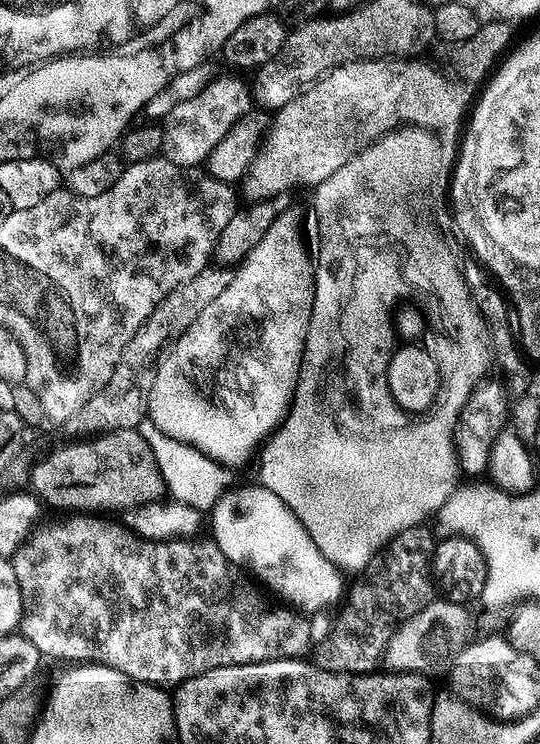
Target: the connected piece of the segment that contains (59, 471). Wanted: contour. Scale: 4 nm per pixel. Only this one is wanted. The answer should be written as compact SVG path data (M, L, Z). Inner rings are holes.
M127 428L113 432L101 432L87 438L76 438L72 444L56 448L45 460L36 464L32 472L31 491L45 505L52 508L76 508L72 510L92 510L88 508L124 508L131 510L139 504L149 504L165 495L164 479L158 470L158 462L146 442L143 431Z

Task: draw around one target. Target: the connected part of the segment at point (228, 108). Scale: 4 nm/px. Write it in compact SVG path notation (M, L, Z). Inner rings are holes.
M243 75L220 76L212 78L209 83L199 91L194 98L181 102L170 114L164 117L163 155L170 162L183 168L194 168L203 165L208 155L220 142L230 134L230 128L247 112L253 111L254 92L243 80Z

